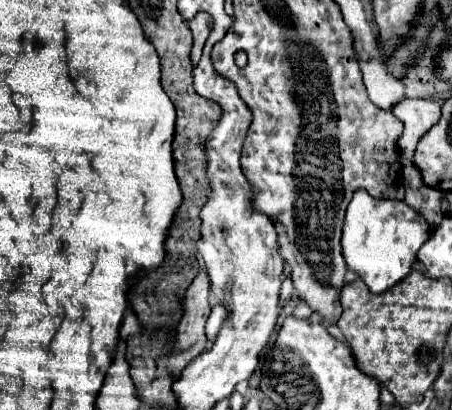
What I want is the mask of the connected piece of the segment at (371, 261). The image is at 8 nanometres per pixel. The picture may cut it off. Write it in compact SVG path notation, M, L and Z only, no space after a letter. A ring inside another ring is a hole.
M357 190L347 206L343 224L343 258L347 266L361 276L373 294L381 294L401 282L417 258L417 250L429 238L427 220L407 206L403 200L381 200L369 196L365 190Z

